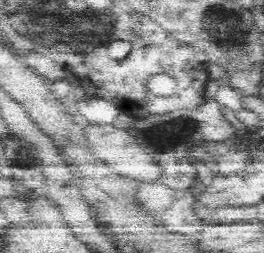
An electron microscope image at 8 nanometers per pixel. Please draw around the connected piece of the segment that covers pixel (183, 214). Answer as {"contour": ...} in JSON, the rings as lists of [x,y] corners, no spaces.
{"contour":[[[193,189],[176,192],[173,205],[163,213],[163,226],[169,233],[195,236],[201,233],[203,222],[195,218],[193,201],[197,191]]]}

